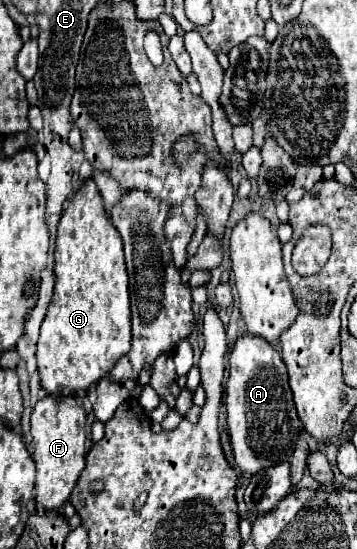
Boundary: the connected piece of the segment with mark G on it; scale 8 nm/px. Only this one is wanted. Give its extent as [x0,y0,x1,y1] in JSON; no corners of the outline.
[37,180,131,396]

